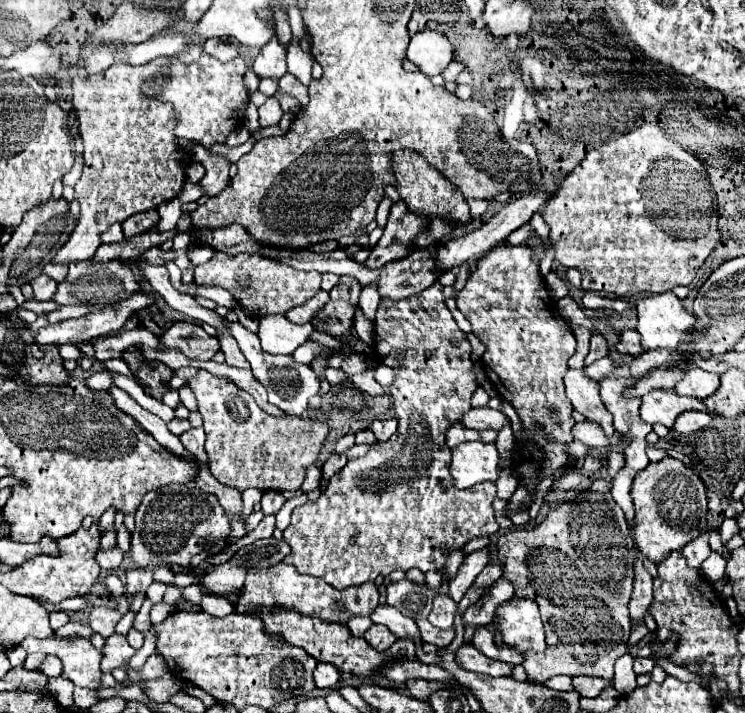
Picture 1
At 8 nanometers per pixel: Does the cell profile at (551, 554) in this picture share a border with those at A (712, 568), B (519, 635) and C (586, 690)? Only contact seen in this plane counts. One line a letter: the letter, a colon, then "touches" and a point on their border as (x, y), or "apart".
A: apart
B: touches (541, 621)
C: touches (593, 676)

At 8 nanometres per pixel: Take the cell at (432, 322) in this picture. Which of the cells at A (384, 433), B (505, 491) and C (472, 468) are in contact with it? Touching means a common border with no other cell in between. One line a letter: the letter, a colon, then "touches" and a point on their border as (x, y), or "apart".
A: touches (393, 434)
B: touches (495, 490)
C: touches (454, 481)

